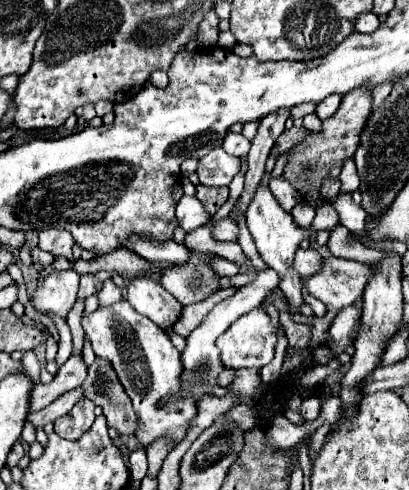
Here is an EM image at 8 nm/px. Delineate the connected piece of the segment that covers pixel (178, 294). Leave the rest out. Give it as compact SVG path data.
M194 252L190 262L174 264L164 272L162 286L184 306L204 300L218 290L218 274L208 266L208 258L210 254Z

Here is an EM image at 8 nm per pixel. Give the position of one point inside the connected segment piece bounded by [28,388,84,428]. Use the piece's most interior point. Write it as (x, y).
(62, 405)

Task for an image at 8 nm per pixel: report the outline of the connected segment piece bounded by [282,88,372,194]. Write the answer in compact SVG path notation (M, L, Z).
M354 88L348 96L342 96L340 108L326 120L322 120L320 132L308 132L306 138L296 144L288 154L288 164L284 166L284 180L288 180L298 192L306 194L308 188L320 190L326 178L338 178L342 166L354 156L360 140L360 132L372 112L372 88Z

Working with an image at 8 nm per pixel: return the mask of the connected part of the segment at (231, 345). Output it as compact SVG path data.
M262 306L254 308L252 312L240 316L224 334L218 336L216 340L216 346L220 348L220 358L222 358L222 364L226 368L264 368L272 358L274 358L274 348L276 348L276 340L278 340L278 330L282 326L276 324L272 326L270 322L270 316L264 312Z

